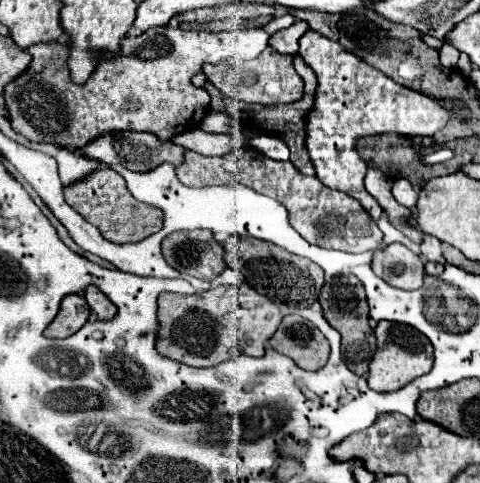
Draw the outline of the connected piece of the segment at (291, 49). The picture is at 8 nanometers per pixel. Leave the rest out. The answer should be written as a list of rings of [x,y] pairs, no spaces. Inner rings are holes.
[[[298,20],[298,22],[294,22],[290,28],[272,34],[272,36],[270,36],[270,46],[272,46],[274,50],[282,52],[282,54],[294,56],[294,54],[298,52],[298,40],[300,40],[300,36],[302,36],[304,32],[308,32],[308,26],[306,26],[306,22]]]

